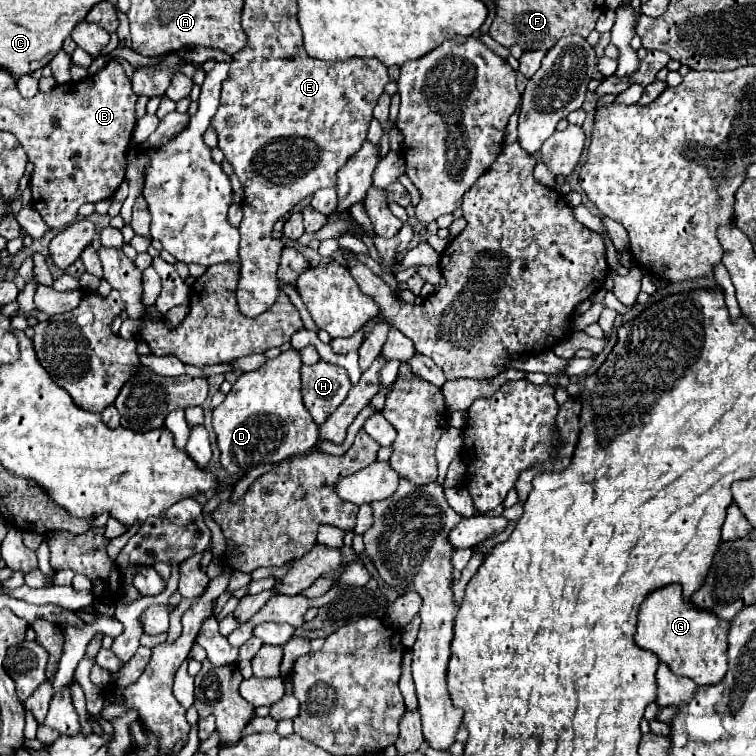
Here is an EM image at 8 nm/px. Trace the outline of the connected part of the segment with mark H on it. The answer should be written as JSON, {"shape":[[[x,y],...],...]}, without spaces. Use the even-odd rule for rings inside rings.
{"shape":[[[318,361],[316,365],[302,367],[302,399],[304,399],[304,405],[310,411],[312,419],[316,421],[316,425],[322,425],[336,411],[336,407],[346,399],[350,389],[352,389],[352,383],[348,379],[348,373],[340,365]]]}

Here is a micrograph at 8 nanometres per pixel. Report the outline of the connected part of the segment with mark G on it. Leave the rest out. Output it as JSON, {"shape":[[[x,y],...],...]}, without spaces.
{"shape":[[[672,583],[648,593],[642,601],[634,641],[638,647],[656,653],[660,661],[668,663],[674,675],[694,679],[698,685],[714,685],[728,671],[728,629],[730,621],[686,601],[682,585]]]}

